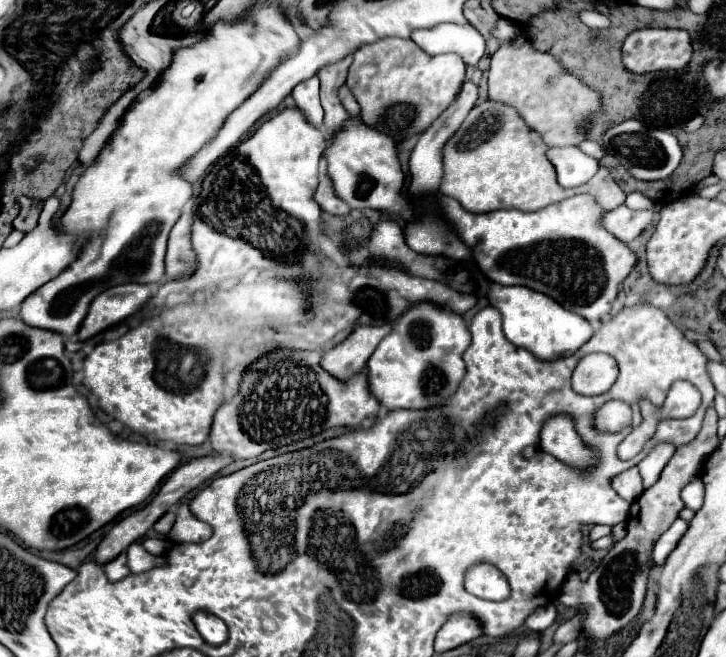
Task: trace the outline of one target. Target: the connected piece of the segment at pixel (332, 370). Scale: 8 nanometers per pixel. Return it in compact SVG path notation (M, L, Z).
M361 326L357 328L345 342L331 348L321 358L321 368L329 372L337 380L349 380L351 376L359 374L365 366L369 356L375 352L379 342L391 332L391 326Z

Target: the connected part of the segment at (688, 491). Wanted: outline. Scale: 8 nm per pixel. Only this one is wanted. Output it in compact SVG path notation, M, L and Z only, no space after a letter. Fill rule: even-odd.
M697 478L693 484L689 484L689 486L683 488L681 498L683 498L683 502L685 502L687 508L691 508L691 510L697 512L703 506L703 494L705 494L703 482L701 482L701 478Z

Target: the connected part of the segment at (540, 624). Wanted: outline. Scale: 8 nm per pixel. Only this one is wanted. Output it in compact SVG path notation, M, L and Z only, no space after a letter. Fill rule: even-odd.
M545 606L541 610L535 610L533 616L527 618L525 628L531 632L543 632L547 626L551 626L555 620L555 608L553 606Z

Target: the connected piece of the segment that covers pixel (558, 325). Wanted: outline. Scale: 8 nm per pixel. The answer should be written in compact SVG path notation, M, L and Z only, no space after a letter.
M489 282L487 300L503 314L503 332L509 342L527 348L541 360L555 360L561 354L573 354L593 336L593 326L585 318L565 310L547 294L531 288L507 288L497 282Z

